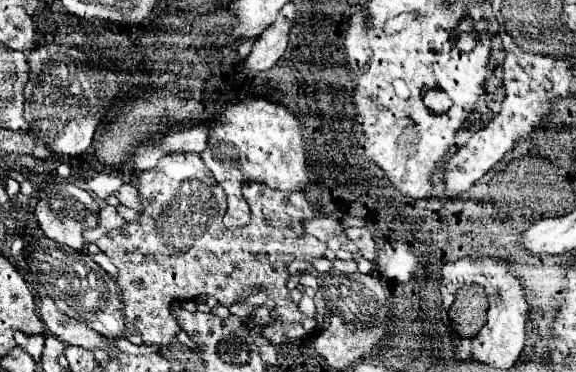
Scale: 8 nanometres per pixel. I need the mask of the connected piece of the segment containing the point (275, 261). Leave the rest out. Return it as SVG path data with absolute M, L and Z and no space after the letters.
M168 154L160 160L160 164L152 170L146 170L138 176L138 192L144 204L144 212L138 222L128 222L124 228L110 230L96 246L116 264L118 268L118 286L122 290L122 304L126 320L142 334L144 344L162 344L168 346L176 342L176 328L174 318L170 316L170 302L174 300L190 300L200 294L212 294L224 306L230 306L236 296L252 286L262 286L270 290L270 296L276 302L274 316L276 322L270 322L264 328L264 336L272 344L288 344L292 340L302 340L304 336L312 334L316 322L306 318L298 312L296 304L288 300L286 278L288 278L288 264L294 260L312 262L316 256L322 258L328 244L318 240L316 236L304 230L304 220L314 218L320 210L316 204L306 200L302 192L278 192L266 186L253 182L244 184L242 193L251 210L250 222L237 230L226 230L222 224L222 216L226 212L226 194L216 184L212 172L202 162L200 154Z

